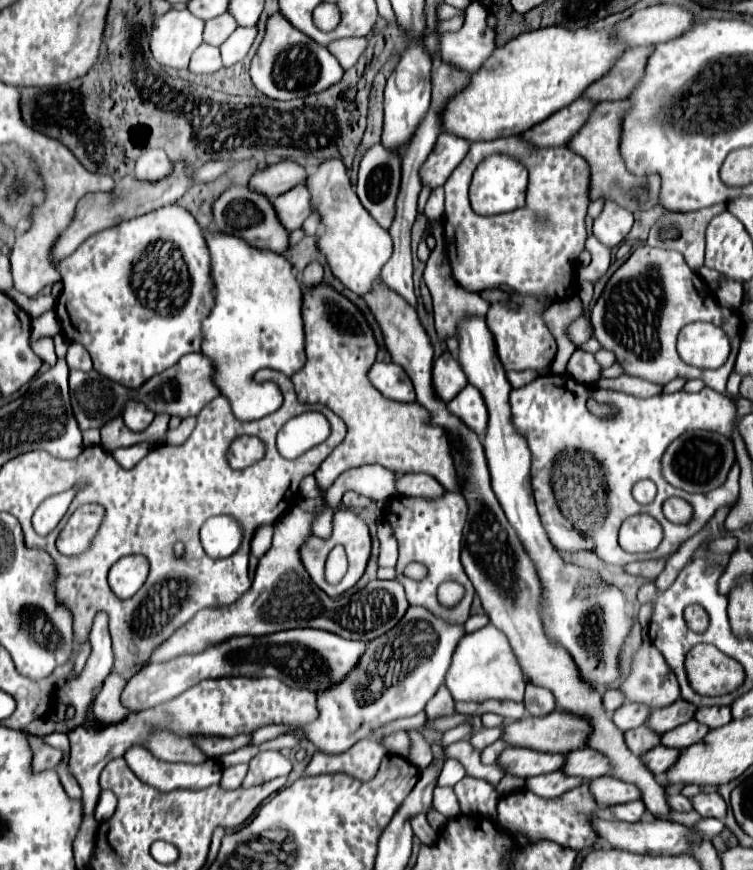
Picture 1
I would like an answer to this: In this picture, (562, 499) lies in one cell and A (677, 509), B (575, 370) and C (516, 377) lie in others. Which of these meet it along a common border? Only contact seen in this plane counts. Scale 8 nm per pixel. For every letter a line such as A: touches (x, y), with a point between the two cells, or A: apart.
A: touches (680, 498)
B: touches (577, 380)
C: touches (525, 384)

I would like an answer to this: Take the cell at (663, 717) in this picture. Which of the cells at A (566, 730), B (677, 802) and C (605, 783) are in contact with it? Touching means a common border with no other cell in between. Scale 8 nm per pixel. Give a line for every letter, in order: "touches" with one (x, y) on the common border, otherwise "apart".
A: apart
B: apart
C: apart

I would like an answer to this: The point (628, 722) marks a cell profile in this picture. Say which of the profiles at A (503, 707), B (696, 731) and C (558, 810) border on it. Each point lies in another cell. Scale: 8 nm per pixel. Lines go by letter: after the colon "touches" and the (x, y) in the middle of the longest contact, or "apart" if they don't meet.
A: apart
B: apart
C: apart

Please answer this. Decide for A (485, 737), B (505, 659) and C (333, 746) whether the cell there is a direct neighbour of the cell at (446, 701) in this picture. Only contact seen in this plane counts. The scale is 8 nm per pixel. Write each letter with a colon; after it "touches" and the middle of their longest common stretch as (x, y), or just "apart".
A: apart
B: touches (449, 691)
C: touches (433, 696)

